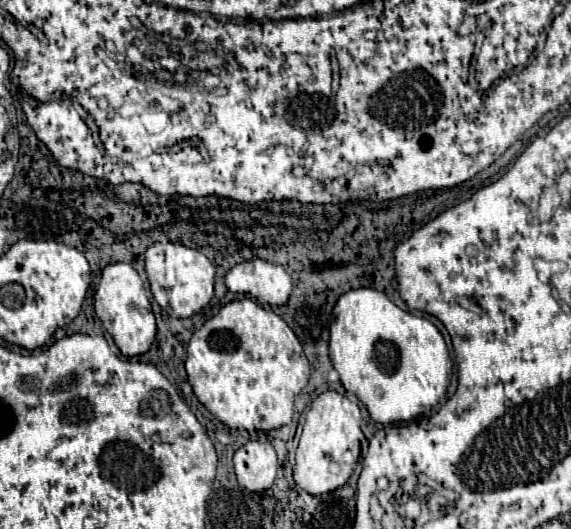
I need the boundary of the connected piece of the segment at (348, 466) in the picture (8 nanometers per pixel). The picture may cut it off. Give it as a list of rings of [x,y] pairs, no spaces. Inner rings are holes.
[[[328,390],[312,402],[306,414],[294,464],[294,482],[302,490],[306,490],[312,496],[320,496],[348,482],[360,458],[360,438],[362,438],[360,422],[362,416],[358,404],[350,402],[346,396],[340,396],[338,392]]]

